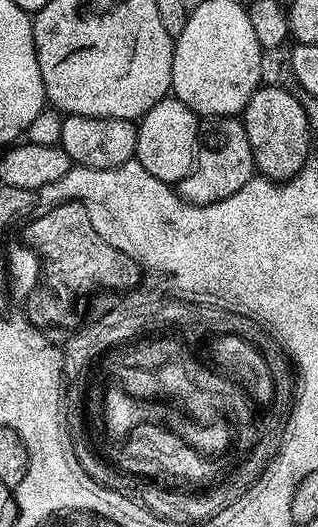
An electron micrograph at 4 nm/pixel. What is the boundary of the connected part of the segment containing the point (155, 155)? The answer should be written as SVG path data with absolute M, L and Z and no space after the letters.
M167 94L152 110L148 110L137 121L138 137L134 159L152 178L160 178L160 182L174 186L183 180L194 168L194 154L200 147L200 117L184 102L180 102L172 94Z

